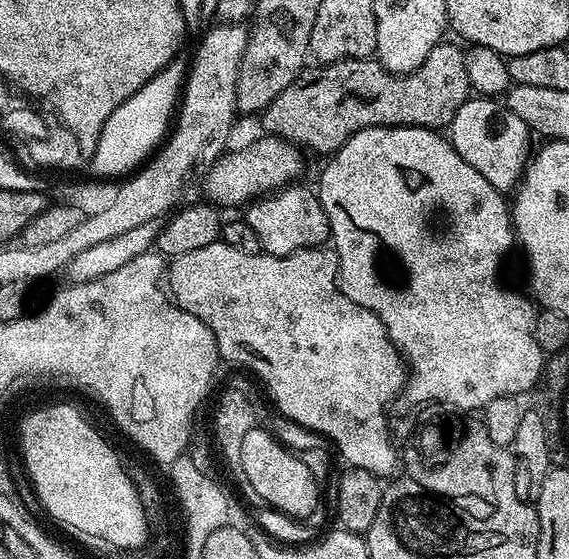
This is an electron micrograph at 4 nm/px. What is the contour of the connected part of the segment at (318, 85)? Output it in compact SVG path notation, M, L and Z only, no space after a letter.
M449 40L441 41L426 56L426 60L414 72L392 74L375 57L343 58L340 62L325 65L317 78L309 82L297 80L285 88L262 112L264 126L269 135L286 139L298 147L313 150L316 154L331 156L339 150L350 136L371 126L417 126L427 130L443 131L454 120L454 112L473 93L470 76L466 76L464 50Z

